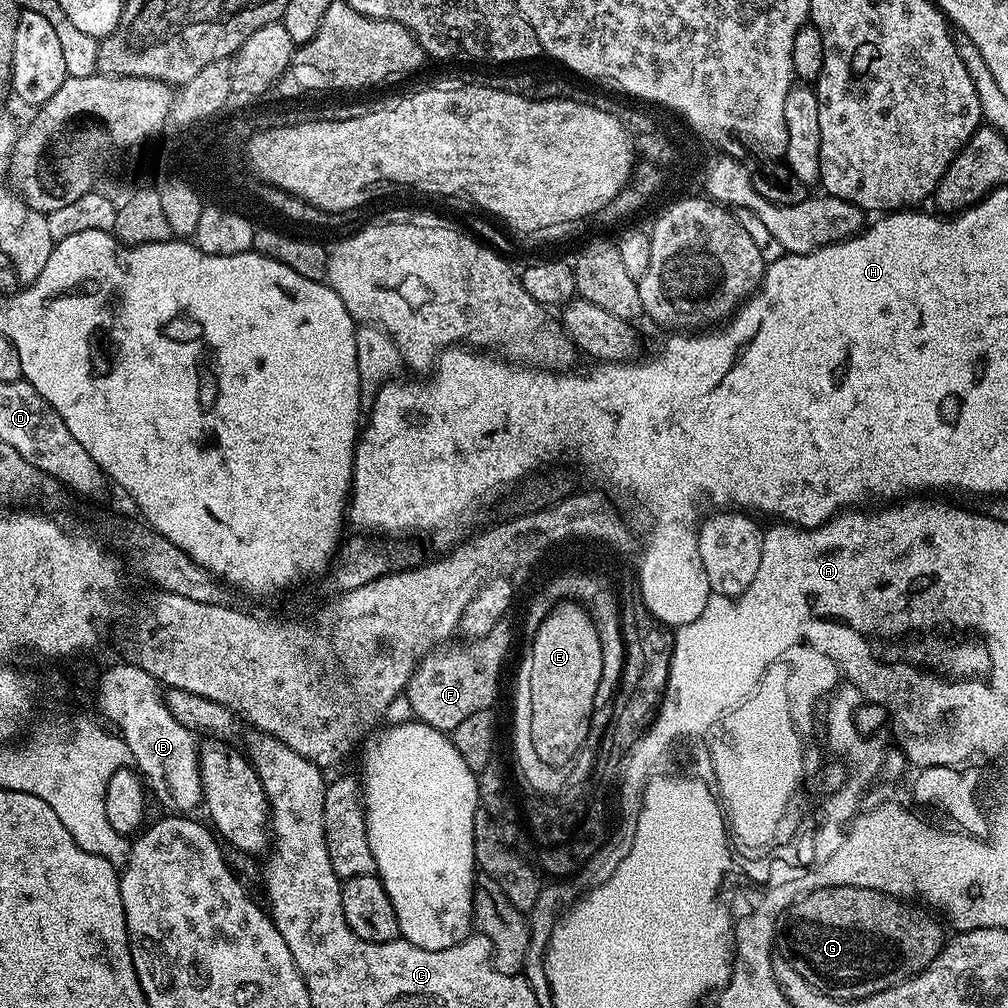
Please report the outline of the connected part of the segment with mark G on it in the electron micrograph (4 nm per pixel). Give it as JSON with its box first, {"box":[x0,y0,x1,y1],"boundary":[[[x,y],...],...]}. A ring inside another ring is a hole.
{"box":[778,886,946,1000],"boundary":[[[830,886],[829,888],[815,888],[815,890],[808,893],[807,896],[802,896],[799,900],[796,900],[784,912],[778,932],[782,937],[782,940],[784,936],[784,944],[788,947],[788,950],[786,950],[786,957],[806,982],[812,983],[818,990],[825,992],[834,999],[850,1000],[867,998],[872,994],[876,994],[878,991],[884,991],[888,987],[900,984],[909,976],[918,975],[920,972],[926,970],[927,967],[934,962],[936,956],[939,955],[941,948],[943,948],[946,943],[946,933],[944,934],[943,930],[940,929],[941,921],[937,919],[935,915],[932,915],[933,917],[927,916],[926,913],[919,912],[916,908],[903,908],[900,904],[903,903],[901,903],[897,897],[890,896],[886,892],[879,892],[873,888],[863,888],[862,886]]]}

